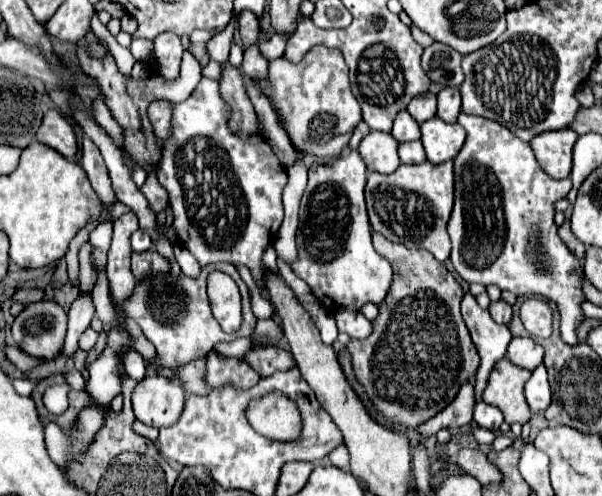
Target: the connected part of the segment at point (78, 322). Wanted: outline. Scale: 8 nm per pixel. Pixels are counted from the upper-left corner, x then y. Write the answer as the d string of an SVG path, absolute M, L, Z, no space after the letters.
M79 294L79 298L73 302L71 310L69 310L69 328L67 328L67 336L65 336L65 344L61 348L61 356L71 358L77 350L79 350L79 336L89 328L91 318L95 314L93 302L89 294Z

